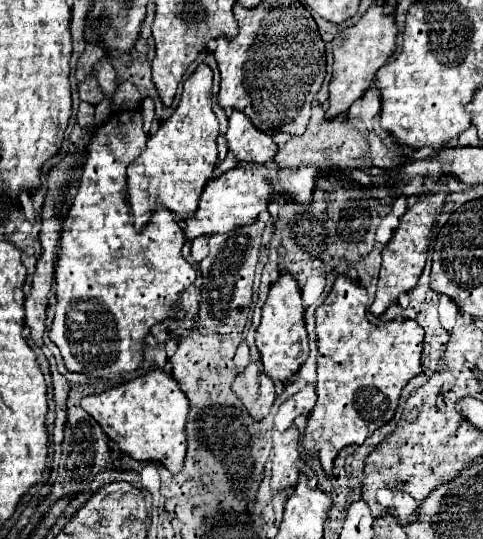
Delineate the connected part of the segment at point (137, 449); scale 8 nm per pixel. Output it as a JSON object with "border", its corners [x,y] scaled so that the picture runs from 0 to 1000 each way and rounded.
{"border":[[[311,685],[298,699],[248,711],[215,729],[170,740],[182,763],[211,792],[211,800],[244,822],[248,837],[286,855],[331,855],[348,874],[369,878],[385,844],[385,774],[393,748],[364,703],[335,685]]]}

